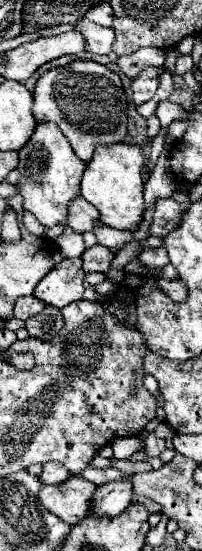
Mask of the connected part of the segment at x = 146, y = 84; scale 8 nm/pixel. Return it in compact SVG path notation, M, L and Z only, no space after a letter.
M146 67L132 83L132 99L136 105L148 101L154 97L156 93L156 87L158 87L158 75L162 73L162 69L156 69L156 67Z

